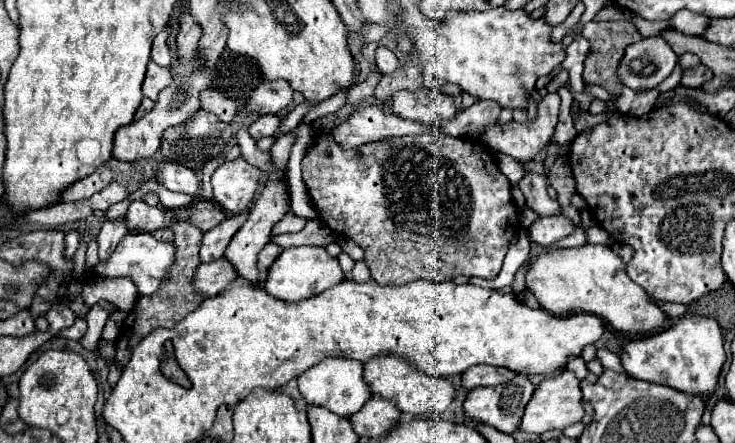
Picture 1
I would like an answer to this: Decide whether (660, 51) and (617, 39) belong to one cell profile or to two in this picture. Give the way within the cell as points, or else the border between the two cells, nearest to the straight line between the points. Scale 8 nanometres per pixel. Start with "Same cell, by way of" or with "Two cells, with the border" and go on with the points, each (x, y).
Two cells, with the border (624, 86), (620, 77), (616, 74), (618, 64), (620, 64), (621, 59), (624, 57), (625, 49), (631, 43), (641, 41), (642, 38)

